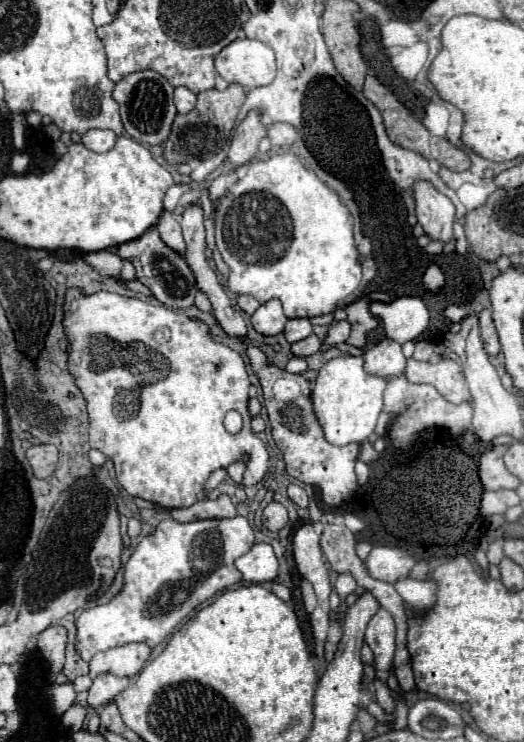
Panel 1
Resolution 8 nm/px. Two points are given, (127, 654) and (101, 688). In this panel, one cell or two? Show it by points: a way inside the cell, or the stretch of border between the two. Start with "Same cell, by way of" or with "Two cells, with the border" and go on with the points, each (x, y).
Two cells, with the border (93, 680), (96, 677), (98, 677), (98, 675), (103, 675), (106, 673), (111, 673), (117, 675), (118, 677), (133, 678)

